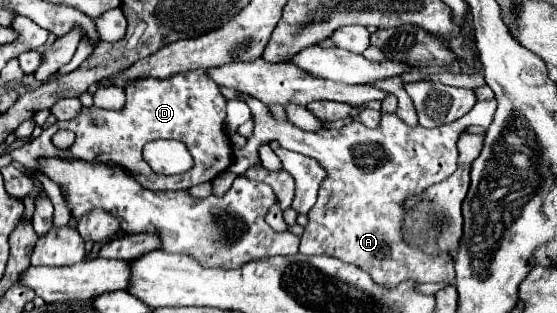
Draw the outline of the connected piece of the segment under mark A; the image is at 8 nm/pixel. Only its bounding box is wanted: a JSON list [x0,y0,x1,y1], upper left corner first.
[230,92,496,286]

